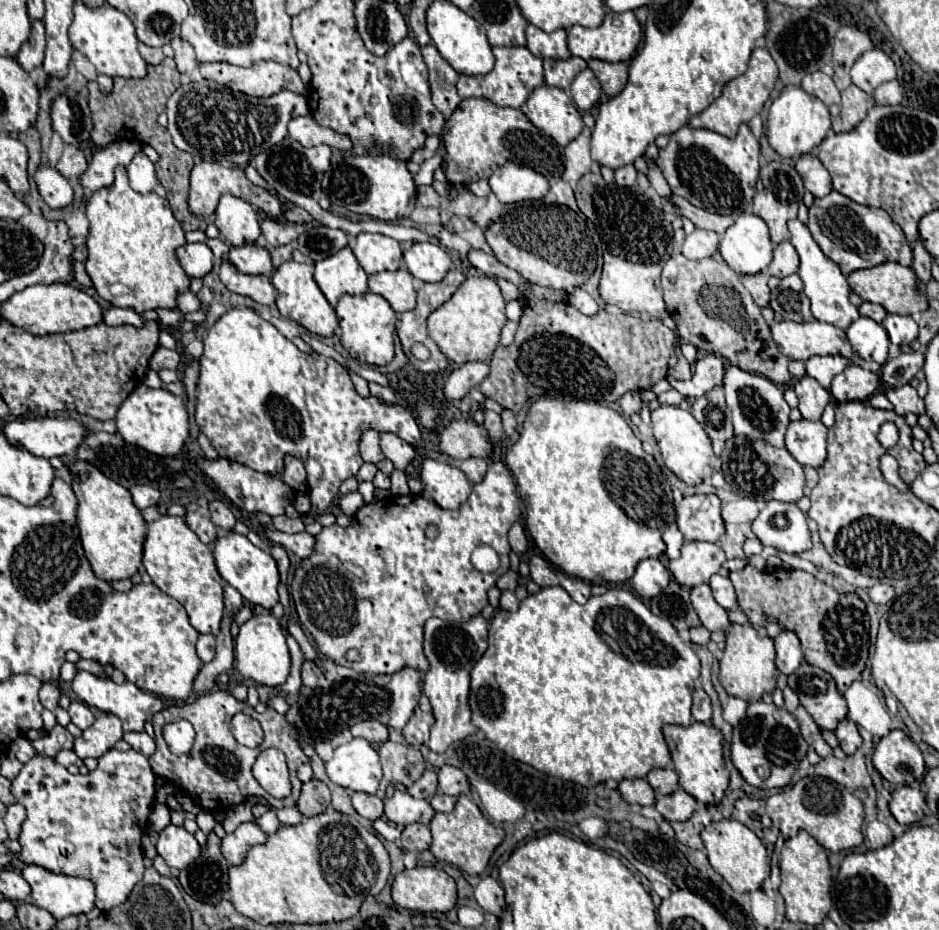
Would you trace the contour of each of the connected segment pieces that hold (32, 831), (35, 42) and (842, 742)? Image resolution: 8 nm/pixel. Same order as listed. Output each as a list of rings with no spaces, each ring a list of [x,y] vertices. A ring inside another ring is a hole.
[[[109,749],[99,757],[99,765],[89,771],[87,775],[71,775],[65,767],[57,765],[51,757],[45,759],[43,755],[35,755],[29,763],[23,765],[19,775],[11,781],[11,793],[17,801],[27,809],[27,817],[21,827],[19,843],[21,855],[19,859],[25,865],[39,865],[53,873],[85,877],[95,885],[97,891],[97,907],[101,911],[109,911],[129,897],[133,887],[143,879],[143,853],[141,853],[141,837],[143,827],[137,819],[147,819],[145,809],[139,811],[141,801],[153,801],[147,789],[153,789],[155,775],[147,763],[147,757],[139,751],[117,751]]]
[[[37,21],[31,25],[31,35],[23,43],[23,47],[15,59],[27,73],[31,73],[35,67],[41,65],[43,53],[45,53],[45,29],[43,29],[43,23]]]
[[[845,717],[845,719],[837,725],[835,735],[837,735],[837,739],[839,739],[839,747],[841,747],[847,755],[853,755],[853,751],[857,751],[859,745],[861,745],[861,741],[863,741],[861,735],[859,735],[859,731],[857,731],[857,725],[855,725],[849,717]]]

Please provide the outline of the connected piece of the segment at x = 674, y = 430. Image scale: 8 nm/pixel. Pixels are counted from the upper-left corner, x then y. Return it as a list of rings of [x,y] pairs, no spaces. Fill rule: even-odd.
[[[661,405],[659,409],[655,409],[651,413],[651,421],[653,421],[653,435],[657,439],[657,445],[661,449],[661,457],[665,461],[665,465],[689,487],[695,487],[699,483],[703,483],[707,477],[711,477],[713,469],[715,469],[715,461],[717,455],[713,453],[711,447],[711,439],[705,433],[705,429],[697,423],[697,419],[689,413],[683,411],[681,407],[671,407],[671,405]]]

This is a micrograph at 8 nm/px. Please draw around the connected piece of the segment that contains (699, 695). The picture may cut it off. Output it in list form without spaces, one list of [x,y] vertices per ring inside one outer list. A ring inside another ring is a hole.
[[[695,689],[693,693],[693,719],[699,723],[711,723],[711,701],[703,689]]]

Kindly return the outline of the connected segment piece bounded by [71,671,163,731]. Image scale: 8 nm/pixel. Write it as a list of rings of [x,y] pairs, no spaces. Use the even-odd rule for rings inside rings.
[[[77,671],[71,687],[77,693],[77,697],[83,699],[89,707],[95,707],[95,709],[101,709],[105,713],[119,717],[125,731],[145,731],[145,723],[153,721],[153,715],[163,709],[163,703],[157,695],[141,691],[137,685],[133,685],[129,681],[117,685],[111,679],[101,679],[89,671]]]

